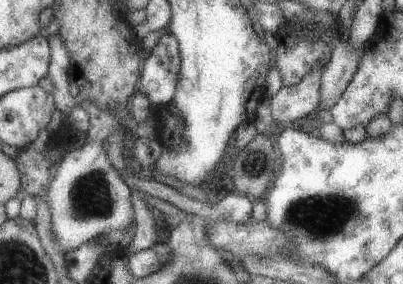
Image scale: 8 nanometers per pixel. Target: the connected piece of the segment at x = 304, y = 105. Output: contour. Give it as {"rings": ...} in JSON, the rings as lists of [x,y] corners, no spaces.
{"rings":[[[316,63],[311,71],[294,86],[282,85],[282,87],[271,98],[271,113],[274,120],[280,127],[297,124],[300,119],[306,118],[317,106],[320,100],[321,74],[324,66]]]}

